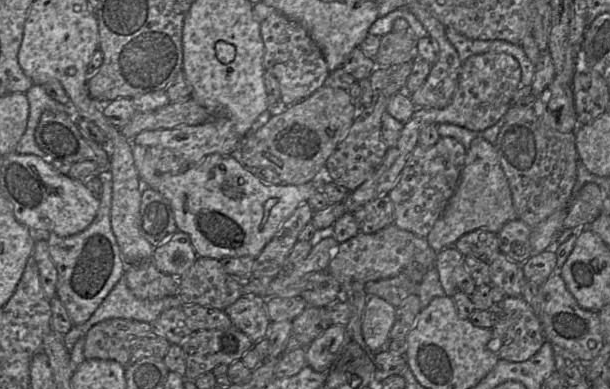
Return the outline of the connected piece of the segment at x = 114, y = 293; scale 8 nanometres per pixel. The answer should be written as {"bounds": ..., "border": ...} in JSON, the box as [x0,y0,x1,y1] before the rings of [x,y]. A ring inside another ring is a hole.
{"bounds":[63,274,182,351],"border":[[[125,274],[117,282],[108,296],[103,300],[92,316],[85,323],[74,325],[63,337],[68,351],[95,324],[112,318],[132,319],[152,324],[159,315],[170,308],[182,307],[180,295],[167,296],[156,300],[141,300],[136,298],[127,286]]]}

